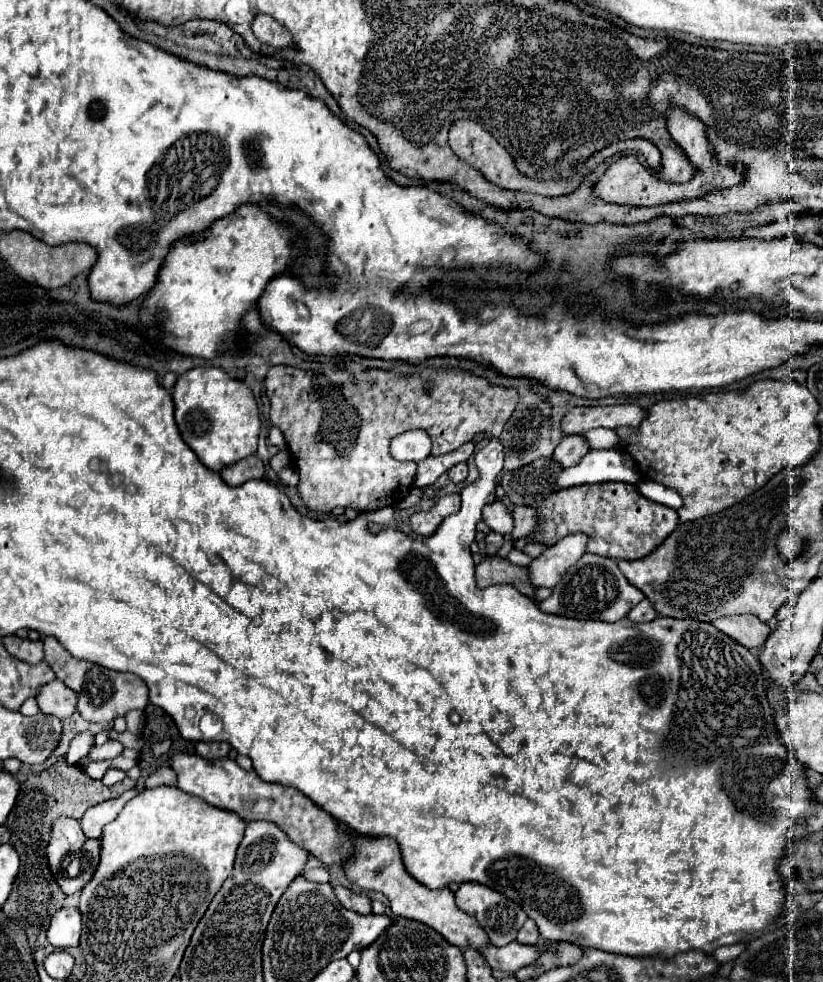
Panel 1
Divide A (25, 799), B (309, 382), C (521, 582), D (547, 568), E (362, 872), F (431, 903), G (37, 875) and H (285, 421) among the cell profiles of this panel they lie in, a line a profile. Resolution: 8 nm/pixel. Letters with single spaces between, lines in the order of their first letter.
A G
B H
C
D
E F

